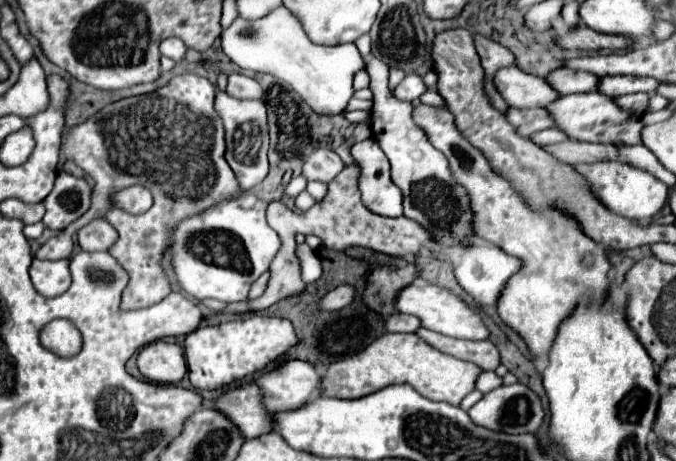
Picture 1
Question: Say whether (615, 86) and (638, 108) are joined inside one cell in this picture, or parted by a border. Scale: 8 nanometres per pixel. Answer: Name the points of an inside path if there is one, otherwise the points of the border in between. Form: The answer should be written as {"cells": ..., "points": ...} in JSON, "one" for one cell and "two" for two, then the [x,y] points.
{"cells":"two","points":[[614,98],[622,95],[639,92],[649,93],[652,95]]}

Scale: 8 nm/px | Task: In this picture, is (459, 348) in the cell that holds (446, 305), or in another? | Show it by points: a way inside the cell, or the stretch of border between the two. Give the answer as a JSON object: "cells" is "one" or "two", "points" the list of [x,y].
{"cells":"two","points":[[421,326],[423,328],[429,329],[430,331],[435,331],[436,333],[441,333],[442,335],[447,335],[458,339],[483,341],[489,338]]}

